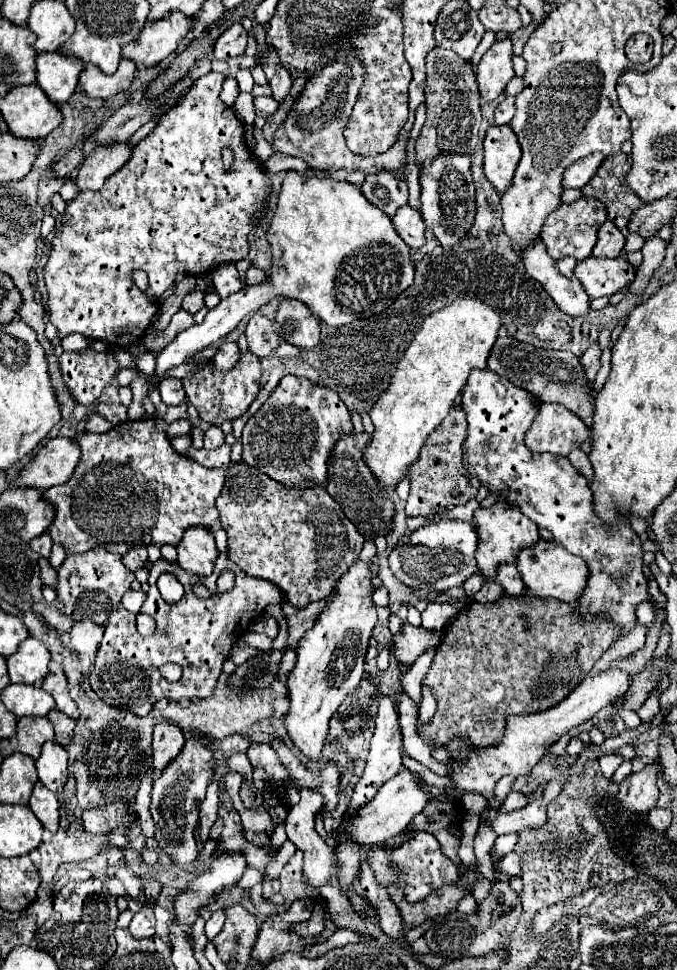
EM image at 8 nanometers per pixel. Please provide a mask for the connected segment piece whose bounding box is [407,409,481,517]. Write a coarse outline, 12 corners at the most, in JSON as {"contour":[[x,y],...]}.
{"contour":[[463,409],[431,433],[411,467],[407,515],[473,499],[481,481],[461,463]]}

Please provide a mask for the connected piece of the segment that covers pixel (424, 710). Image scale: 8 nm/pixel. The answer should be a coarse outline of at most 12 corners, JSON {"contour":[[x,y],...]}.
{"contour":[[427,687],[419,705],[419,719],[429,721],[435,713],[435,699]]}

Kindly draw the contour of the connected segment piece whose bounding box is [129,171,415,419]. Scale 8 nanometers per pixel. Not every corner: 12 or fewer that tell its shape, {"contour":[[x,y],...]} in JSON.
{"contour":[[287,171],[271,275],[233,293],[131,383],[167,369],[277,295],[341,327],[411,287],[411,251],[347,181]]}

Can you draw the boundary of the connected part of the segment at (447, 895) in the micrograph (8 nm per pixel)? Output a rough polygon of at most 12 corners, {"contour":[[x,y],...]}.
{"contour":[[387,887],[403,923],[419,927],[427,919],[457,911],[469,893],[439,887],[419,903],[407,903],[399,887]]}

